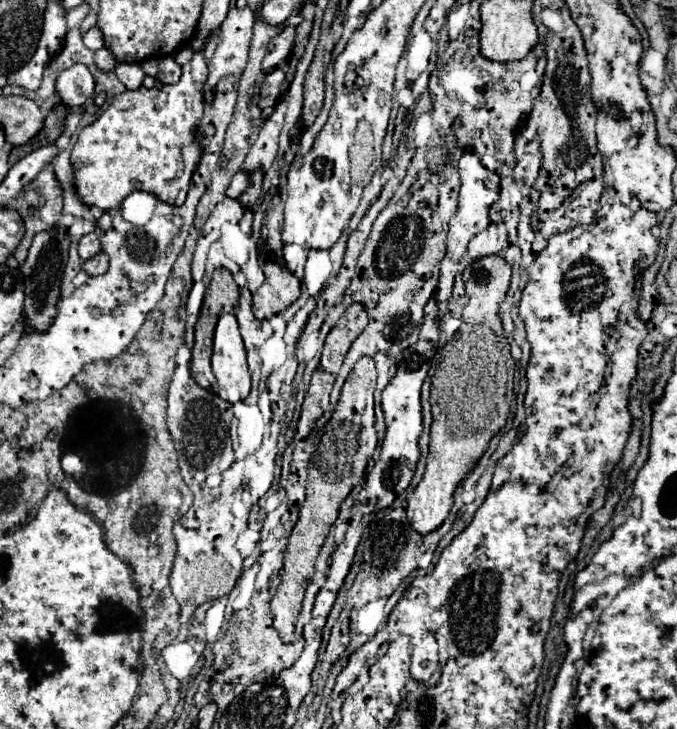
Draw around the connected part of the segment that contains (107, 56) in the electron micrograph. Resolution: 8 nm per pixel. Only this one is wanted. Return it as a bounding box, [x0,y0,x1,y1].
[94,47,118,71]

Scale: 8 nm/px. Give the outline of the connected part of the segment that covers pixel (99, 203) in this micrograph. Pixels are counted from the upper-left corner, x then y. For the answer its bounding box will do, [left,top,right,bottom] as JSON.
[70,51,202,211]

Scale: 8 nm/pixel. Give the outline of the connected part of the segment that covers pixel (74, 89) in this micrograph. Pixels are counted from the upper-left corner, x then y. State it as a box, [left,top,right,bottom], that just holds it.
[56,65,94,107]

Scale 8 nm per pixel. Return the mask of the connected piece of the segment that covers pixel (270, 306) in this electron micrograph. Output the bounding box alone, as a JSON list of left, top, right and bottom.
[252,262,300,319]

